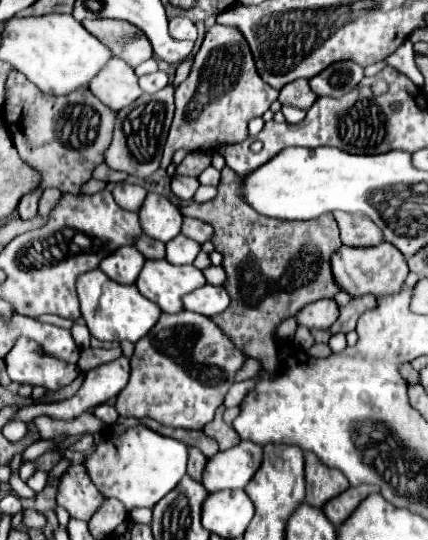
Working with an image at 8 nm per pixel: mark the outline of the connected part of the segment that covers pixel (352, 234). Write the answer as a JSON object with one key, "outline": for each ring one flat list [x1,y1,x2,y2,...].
{"outline":[[337,211,333,215,339,223,343,245,373,247,373,245,379,245,385,241,381,229,369,217,365,217,361,213,345,213,345,211]]}

